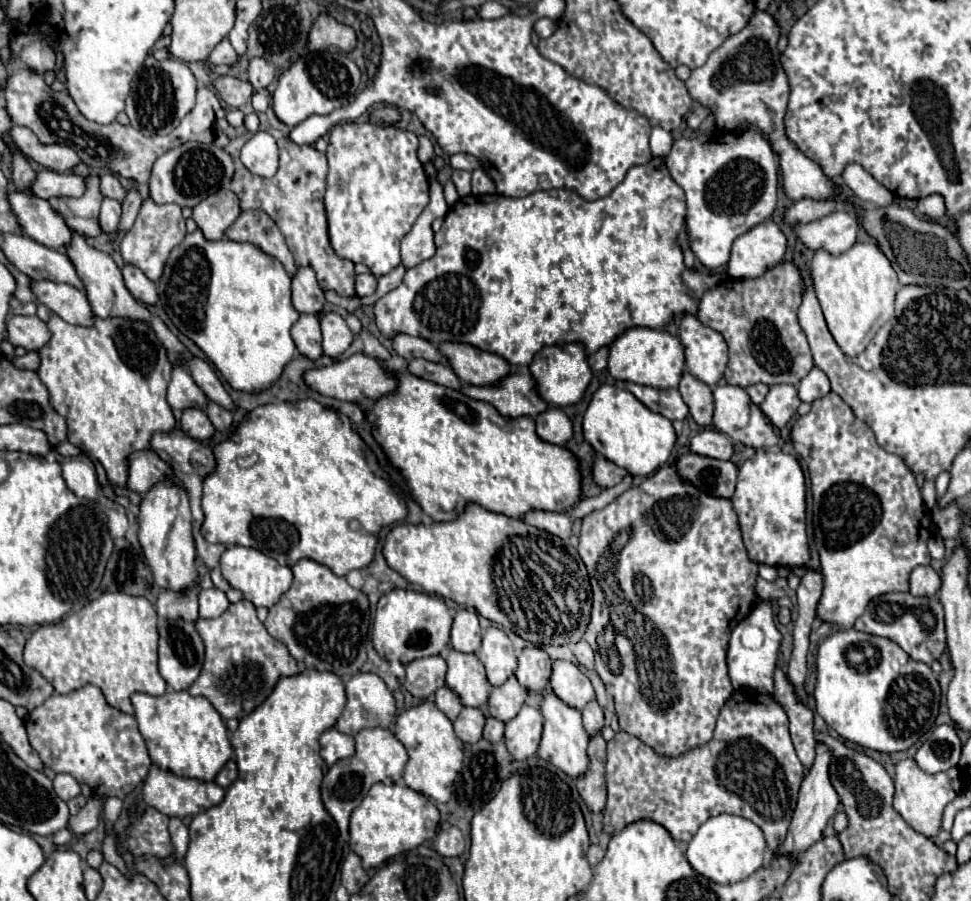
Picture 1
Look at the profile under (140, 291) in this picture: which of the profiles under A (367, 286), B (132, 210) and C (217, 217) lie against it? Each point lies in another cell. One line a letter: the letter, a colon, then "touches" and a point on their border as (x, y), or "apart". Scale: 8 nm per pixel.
A: apart
B: apart
C: apart

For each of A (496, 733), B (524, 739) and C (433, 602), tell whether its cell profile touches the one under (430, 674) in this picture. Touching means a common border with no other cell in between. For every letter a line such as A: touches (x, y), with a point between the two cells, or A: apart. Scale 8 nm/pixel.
A: apart
B: apart
C: touches (423, 657)

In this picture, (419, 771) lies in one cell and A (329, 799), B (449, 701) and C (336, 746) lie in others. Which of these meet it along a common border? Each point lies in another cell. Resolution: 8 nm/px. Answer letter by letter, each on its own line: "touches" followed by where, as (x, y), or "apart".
A: touches (406, 753)
B: touches (442, 710)
C: apart

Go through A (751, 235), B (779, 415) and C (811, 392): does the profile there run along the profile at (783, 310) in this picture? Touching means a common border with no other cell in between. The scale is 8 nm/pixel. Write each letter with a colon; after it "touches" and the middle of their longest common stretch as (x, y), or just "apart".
A: touches (756, 276)
B: touches (784, 383)
C: touches (806, 374)

